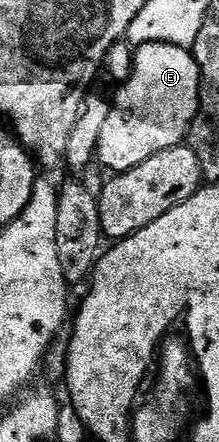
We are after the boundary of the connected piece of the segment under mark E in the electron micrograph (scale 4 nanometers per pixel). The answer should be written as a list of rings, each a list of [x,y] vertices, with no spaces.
[[[148,43],[147,45],[139,45],[133,50],[132,64],[130,67],[130,76],[125,81],[117,86],[118,94],[112,97],[112,104],[108,111],[108,117],[104,122],[104,127],[101,128],[96,161],[104,168],[110,169],[111,174],[123,173],[132,167],[140,167],[140,163],[144,163],[144,159],[152,159],[152,155],[156,155],[156,151],[168,151],[168,147],[176,147],[183,144],[187,140],[190,125],[194,121],[194,116],[198,113],[198,92],[200,91],[200,71],[198,64],[194,58],[193,52],[185,45],[169,45],[168,43]]]

